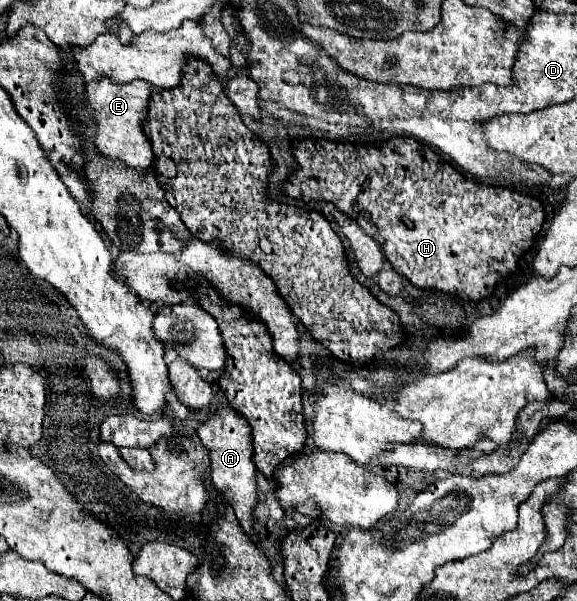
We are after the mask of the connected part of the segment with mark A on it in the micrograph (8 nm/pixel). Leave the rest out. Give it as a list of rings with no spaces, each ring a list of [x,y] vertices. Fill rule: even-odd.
[[[220,405],[212,417],[208,417],[198,429],[196,435],[200,443],[208,449],[210,453],[210,481],[216,489],[222,491],[224,503],[232,505],[240,525],[248,535],[252,535],[254,543],[260,545],[254,529],[252,529],[252,513],[256,505],[256,467],[252,461],[252,435],[250,435],[250,425],[246,419],[234,411],[230,405]]]

